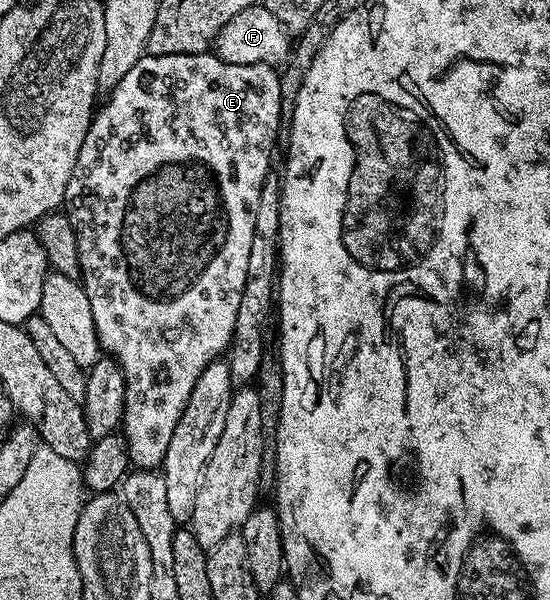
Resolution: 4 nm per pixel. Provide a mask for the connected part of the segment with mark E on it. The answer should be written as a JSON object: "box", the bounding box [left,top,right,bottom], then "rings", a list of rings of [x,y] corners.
{"box":[64,51,281,470],"rings":[[[205,51],[196,54],[177,53],[176,55],[150,55],[146,54],[136,64],[132,64],[132,69],[125,73],[120,84],[116,84],[114,90],[109,91],[106,103],[99,105],[94,111],[94,116],[90,120],[90,127],[84,136],[84,144],[80,144],[80,156],[76,156],[76,168],[68,180],[66,189],[66,200],[64,203],[64,213],[70,217],[72,228],[76,232],[76,248],[80,252],[80,268],[82,277],[80,279],[83,288],[88,296],[88,304],[92,304],[92,320],[96,324],[96,336],[98,345],[109,357],[117,362],[122,370],[122,375],[126,377],[126,395],[123,398],[123,416],[120,425],[121,433],[125,437],[126,448],[129,454],[129,461],[135,467],[144,470],[153,470],[161,467],[164,456],[168,452],[168,440],[172,440],[172,432],[176,432],[176,424],[188,404],[188,396],[192,396],[192,388],[196,388],[196,380],[200,380],[200,372],[208,368],[208,364],[219,357],[218,354],[227,349],[230,345],[230,337],[236,324],[236,312],[240,308],[240,296],[244,292],[244,280],[248,276],[248,252],[252,248],[252,232],[256,232],[256,204],[260,204],[260,188],[264,180],[271,173],[270,160],[272,152],[275,151],[277,130],[279,128],[279,118],[281,116],[281,92],[279,86],[279,73],[267,64],[236,65],[221,60],[215,53]]]}

